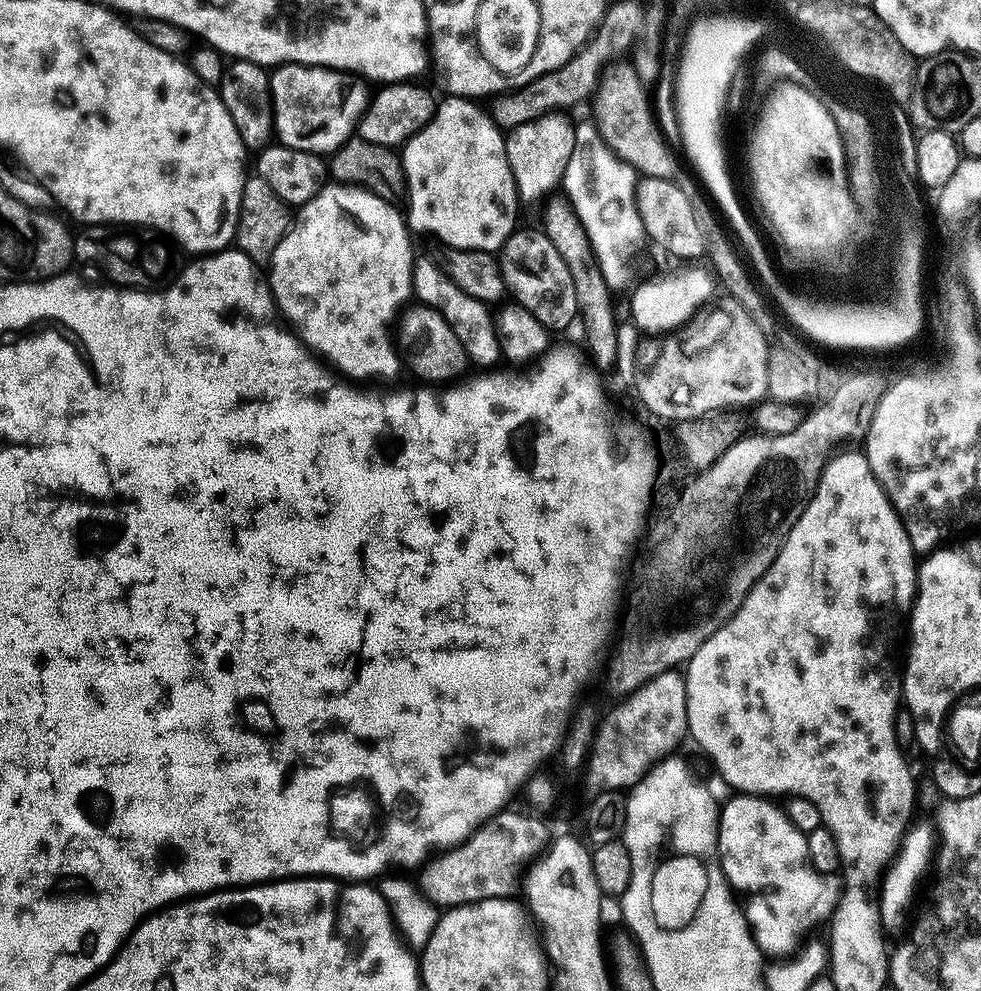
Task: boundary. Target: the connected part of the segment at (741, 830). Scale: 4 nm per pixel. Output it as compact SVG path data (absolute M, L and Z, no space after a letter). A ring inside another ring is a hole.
M736 794L733 797L733 800L728 800L725 804L723 801L719 809L720 829L716 850L720 858L720 868L724 871L733 893L741 897L744 895L748 899L748 927L752 929L752 937L761 953L768 955L769 952L776 956L772 958L784 958L801 947L805 939L803 936L811 928L818 927L823 920L825 923L831 917L832 911L836 909L842 884L835 875L822 873L809 862L807 835L796 829L794 822L790 822L787 811L781 805L780 808L776 805L779 803L763 796Z

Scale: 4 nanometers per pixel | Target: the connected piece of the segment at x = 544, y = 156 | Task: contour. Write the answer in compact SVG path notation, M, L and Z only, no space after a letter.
M555 110L507 133L504 142L506 158L516 179L519 199L523 203L524 200L528 204L534 203L535 200L541 201L555 189L552 188L555 184L557 187L563 181L564 171L570 162L576 141L576 124L568 121L564 116L567 115Z

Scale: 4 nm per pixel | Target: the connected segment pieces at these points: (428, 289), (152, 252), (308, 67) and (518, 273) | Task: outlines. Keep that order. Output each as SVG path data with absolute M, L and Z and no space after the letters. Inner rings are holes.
M417 259L413 263L412 290L419 303L438 310L438 314L442 314L442 318L446 318L446 322L452 327L454 334L458 334L458 342L462 342L468 359L473 365L492 364L495 360L501 359L500 337L496 334L496 326L489 305L470 298L470 294L466 294L466 290L458 290L458 286L454 286L454 282L450 282L450 278L437 261L435 264L432 260Z
M93 224L83 229L81 236L74 240L74 256L77 261L85 260L96 268L101 268L109 276L111 283L116 286L131 286L136 290L159 290L176 279L181 267L182 252L169 237L159 233L155 228L136 226L129 230L124 226L105 226Z
M282 64L271 73L270 83L275 139L294 150L317 154L335 152L346 141L353 139L360 118L370 103L369 85L359 75L341 72L338 68L322 68L314 64Z
M539 227L523 228L513 232L498 253L505 289L511 299L526 306L526 310L530 310L530 314L534 314L534 318L538 318L544 328L568 328L572 319L575 321L578 316L574 278L570 278L570 270L566 270L562 254L554 250L554 242L550 242L543 230Z

